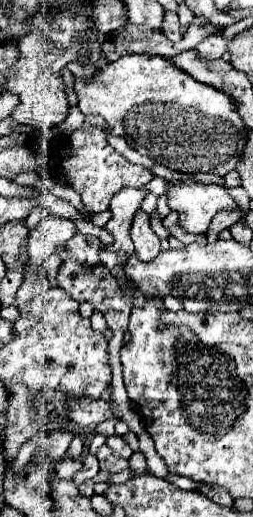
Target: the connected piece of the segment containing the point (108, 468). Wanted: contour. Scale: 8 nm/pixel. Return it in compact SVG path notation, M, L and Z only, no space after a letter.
M107 445L99 447L99 453L97 453L97 459L99 459L99 465L101 465L101 471L105 473L119 473L121 469L127 469L129 463L123 461L119 455L115 455L113 451L109 451Z

